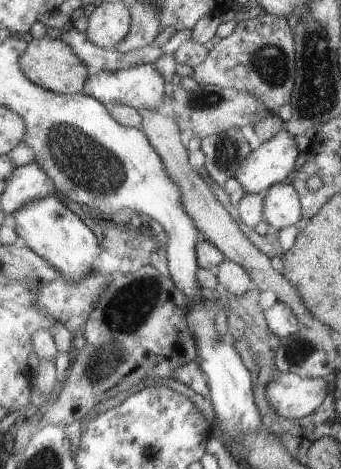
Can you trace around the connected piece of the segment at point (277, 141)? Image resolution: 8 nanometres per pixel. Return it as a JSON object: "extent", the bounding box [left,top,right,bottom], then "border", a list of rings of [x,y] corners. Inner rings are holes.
{"extent":[235,128,300,194],"border":[[[282,128],[272,139],[260,144],[241,161],[235,179],[244,193],[256,194],[292,178],[296,159],[300,155],[298,143]]]}

